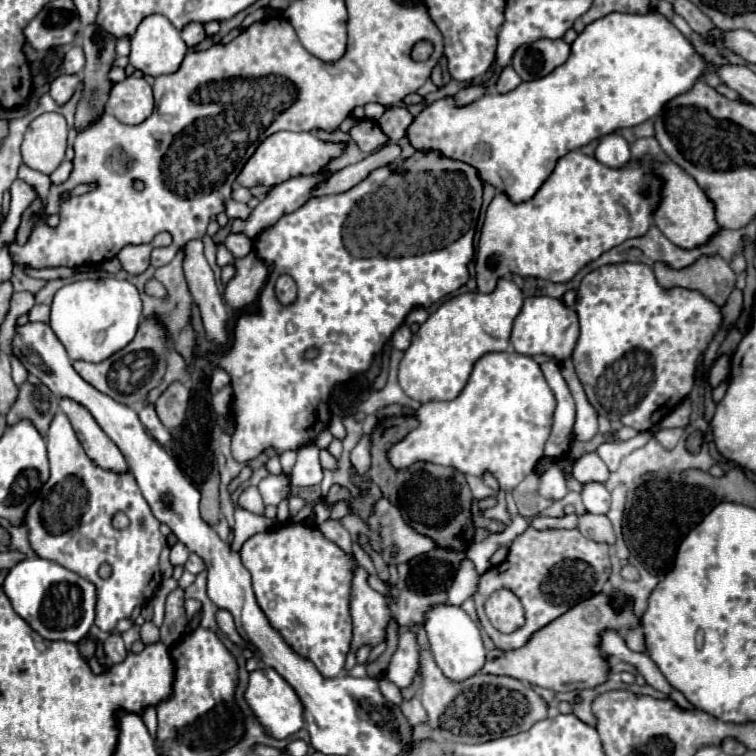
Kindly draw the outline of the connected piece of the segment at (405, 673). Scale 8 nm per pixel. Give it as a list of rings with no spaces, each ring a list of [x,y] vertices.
[[[404,631],[400,635],[400,643],[396,653],[392,655],[392,661],[388,665],[388,671],[384,679],[394,683],[396,687],[404,689],[410,687],[418,671],[418,643],[416,635],[412,631]]]

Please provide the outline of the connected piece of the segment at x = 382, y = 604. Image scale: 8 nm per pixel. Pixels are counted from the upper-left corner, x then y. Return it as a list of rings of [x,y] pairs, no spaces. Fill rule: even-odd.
[[[362,567],[354,569],[352,575],[352,601],[350,615],[354,621],[354,639],[352,649],[356,651],[362,645],[378,645],[386,635],[386,625],[392,617],[384,595],[370,589],[366,583],[368,573]]]

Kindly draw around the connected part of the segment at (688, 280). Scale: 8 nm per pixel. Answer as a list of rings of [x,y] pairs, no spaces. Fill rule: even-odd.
[[[702,257],[694,265],[674,271],[666,267],[664,263],[654,265],[654,275],[660,287],[674,289],[694,289],[704,293],[706,299],[710,299],[716,305],[724,305],[732,289],[736,287],[736,273],[722,257]]]

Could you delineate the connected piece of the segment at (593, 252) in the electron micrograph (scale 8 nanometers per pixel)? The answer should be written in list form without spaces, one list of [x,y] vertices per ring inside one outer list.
[[[570,151],[530,201],[510,203],[510,197],[502,193],[492,199],[476,253],[478,291],[494,291],[500,267],[520,277],[568,283],[598,255],[626,239],[646,235],[660,201],[662,177],[654,171],[654,165],[634,159],[620,169],[612,169],[582,151]]]

